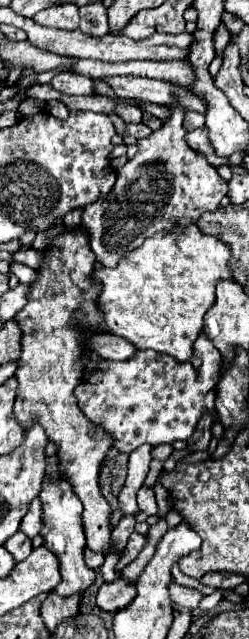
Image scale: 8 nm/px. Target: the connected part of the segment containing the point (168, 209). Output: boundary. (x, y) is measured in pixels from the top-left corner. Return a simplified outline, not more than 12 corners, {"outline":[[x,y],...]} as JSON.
{"outline":[[184,108],[88,204],[104,266],[220,206],[228,182],[184,136]]}

